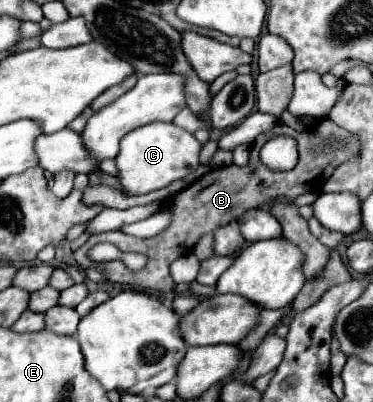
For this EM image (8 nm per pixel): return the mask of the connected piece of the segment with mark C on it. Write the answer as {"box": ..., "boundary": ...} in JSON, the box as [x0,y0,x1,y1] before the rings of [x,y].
{"box":[116,122,202,194],"boundary":[[[154,122],[128,132],[128,136],[120,142],[120,154],[116,156],[118,176],[126,194],[148,194],[188,176],[200,166],[200,150],[202,142],[198,142],[192,132],[176,126],[174,122]]]}

